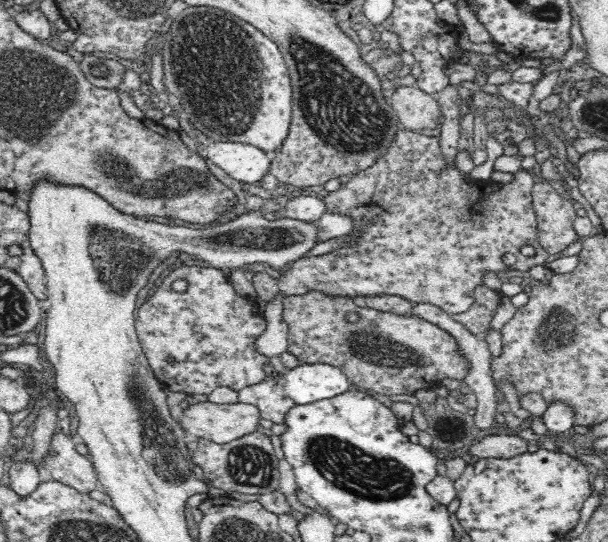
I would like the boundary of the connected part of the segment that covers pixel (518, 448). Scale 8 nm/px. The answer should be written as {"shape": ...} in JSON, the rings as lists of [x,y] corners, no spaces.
{"shape":[[[515,433],[483,435],[467,451],[478,458],[512,459],[528,451],[528,443]]]}

